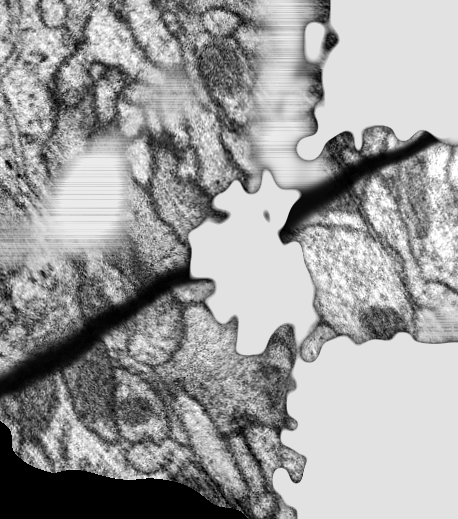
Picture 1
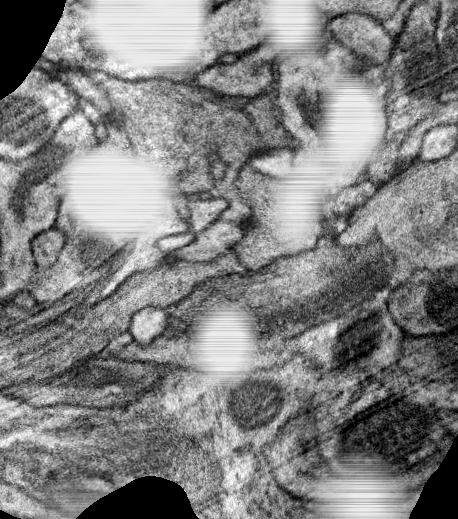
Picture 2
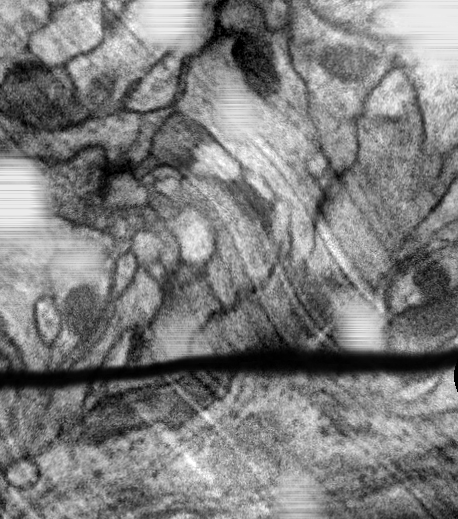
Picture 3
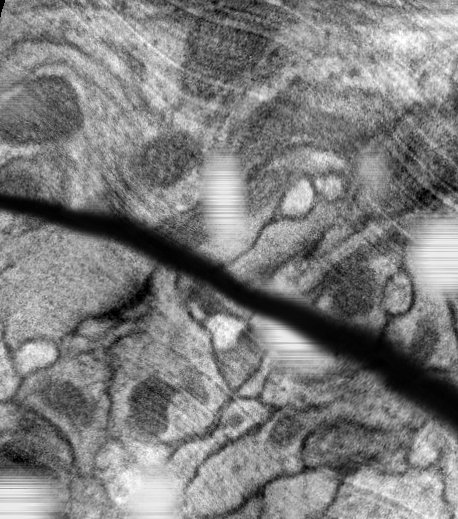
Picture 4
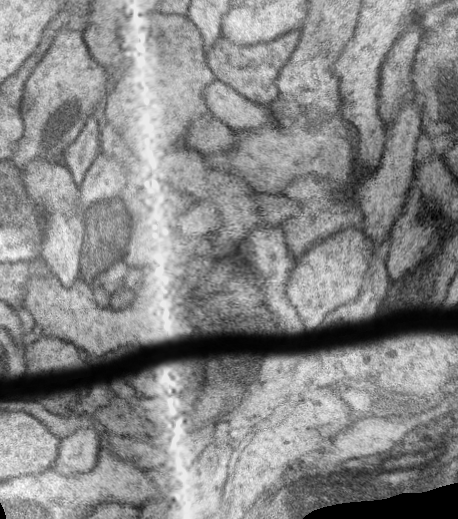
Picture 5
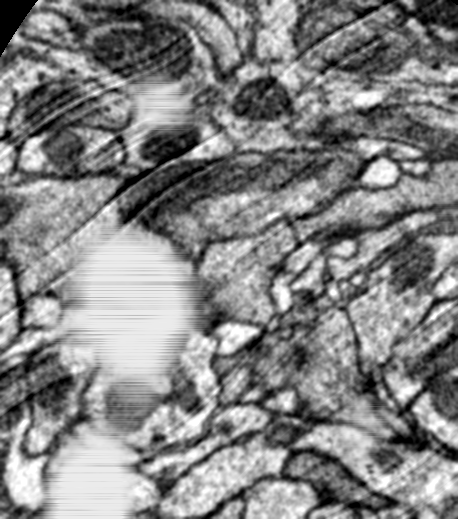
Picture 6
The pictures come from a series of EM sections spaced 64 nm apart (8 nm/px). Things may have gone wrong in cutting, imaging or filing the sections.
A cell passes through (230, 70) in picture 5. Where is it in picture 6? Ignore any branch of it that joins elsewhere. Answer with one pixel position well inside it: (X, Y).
(57, 369)

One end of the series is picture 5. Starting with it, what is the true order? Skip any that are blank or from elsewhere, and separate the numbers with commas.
5, 1, 3, 4, 6, 2

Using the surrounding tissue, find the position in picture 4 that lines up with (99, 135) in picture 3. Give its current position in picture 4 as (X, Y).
(296, 389)

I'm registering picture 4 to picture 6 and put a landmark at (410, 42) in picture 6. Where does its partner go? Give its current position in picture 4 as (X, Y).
(298, 11)

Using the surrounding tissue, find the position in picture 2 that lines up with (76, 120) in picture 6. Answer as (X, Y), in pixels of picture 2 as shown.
(439, 340)

